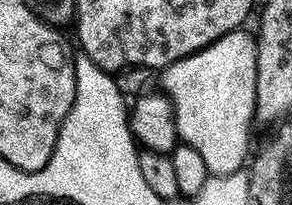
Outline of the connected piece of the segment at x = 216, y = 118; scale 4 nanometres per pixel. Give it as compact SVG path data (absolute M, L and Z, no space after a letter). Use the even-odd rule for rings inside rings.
M237 31L235 33L228 33L222 39L218 39L214 43L210 43L204 49L199 49L196 53L191 53L188 57L183 57L182 60L168 65L159 74L162 84L163 92L168 94L169 99L172 101L172 106L176 112L176 122L178 123L178 131L180 132L180 140L185 145L194 147L194 151L198 151L198 155L202 155L202 160L206 163L209 174L225 177L231 173L239 173L245 168L248 157L248 136L251 135L252 129L254 130L254 118L256 115L256 38L244 34L244 31Z

